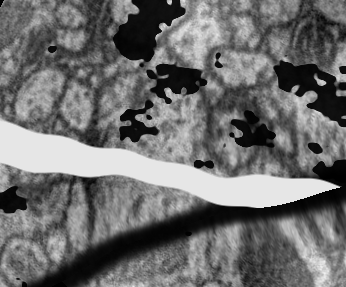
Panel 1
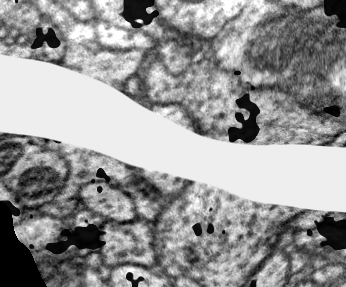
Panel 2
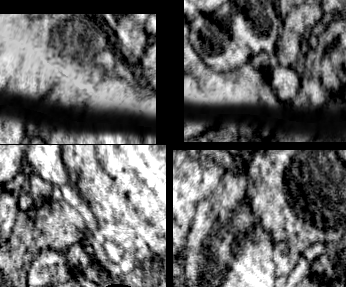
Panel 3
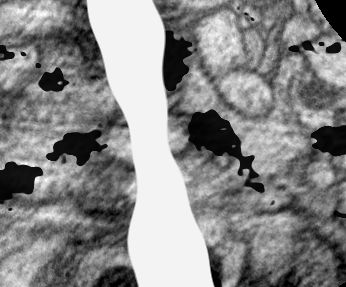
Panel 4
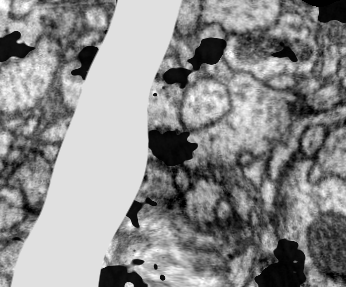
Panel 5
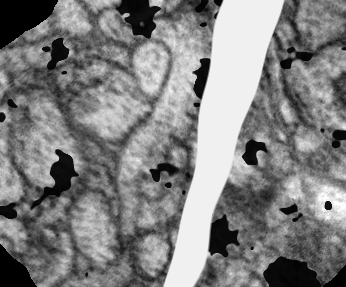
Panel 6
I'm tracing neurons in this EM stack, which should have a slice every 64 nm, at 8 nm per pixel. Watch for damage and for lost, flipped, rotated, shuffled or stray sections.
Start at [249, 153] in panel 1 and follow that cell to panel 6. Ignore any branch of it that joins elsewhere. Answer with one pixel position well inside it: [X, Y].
[236, 171]

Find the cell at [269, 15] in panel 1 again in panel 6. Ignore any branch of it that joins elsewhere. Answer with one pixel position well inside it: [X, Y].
[69, 14]

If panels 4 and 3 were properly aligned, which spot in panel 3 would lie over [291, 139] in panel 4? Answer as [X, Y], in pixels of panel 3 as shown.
[240, 84]

